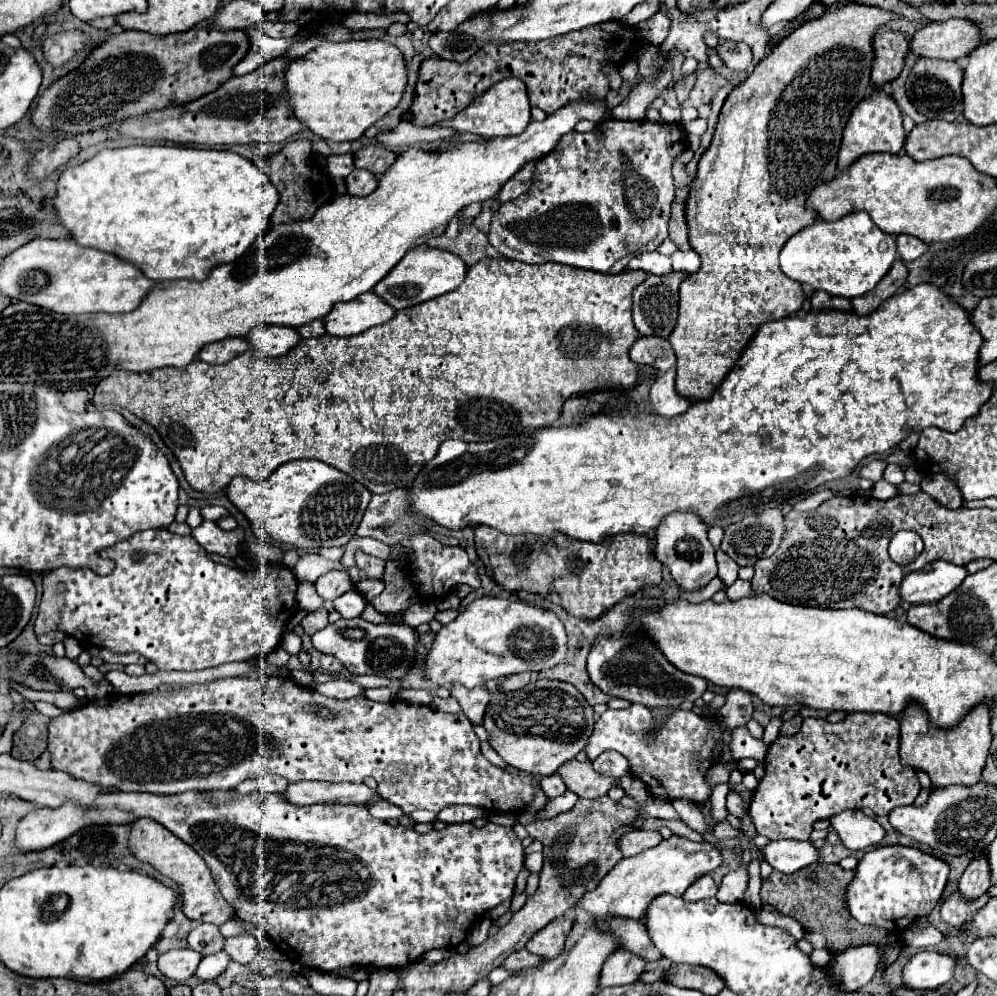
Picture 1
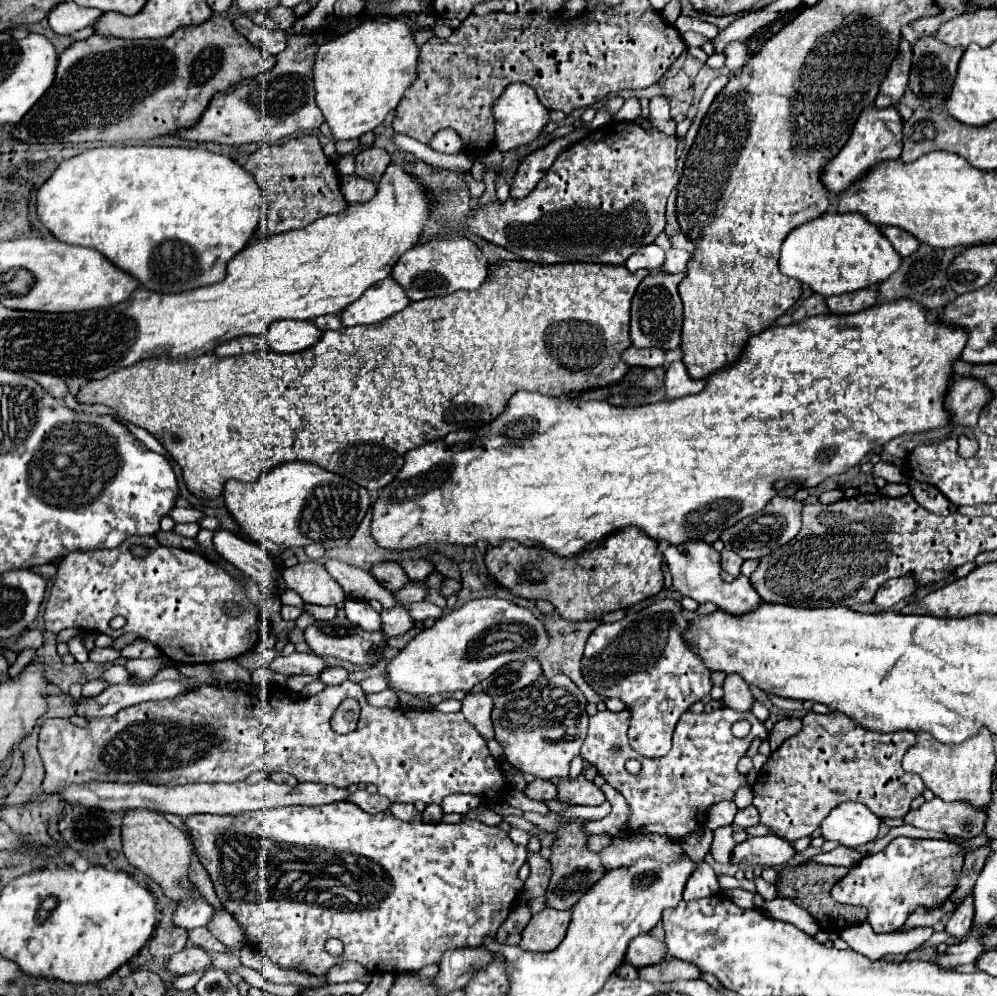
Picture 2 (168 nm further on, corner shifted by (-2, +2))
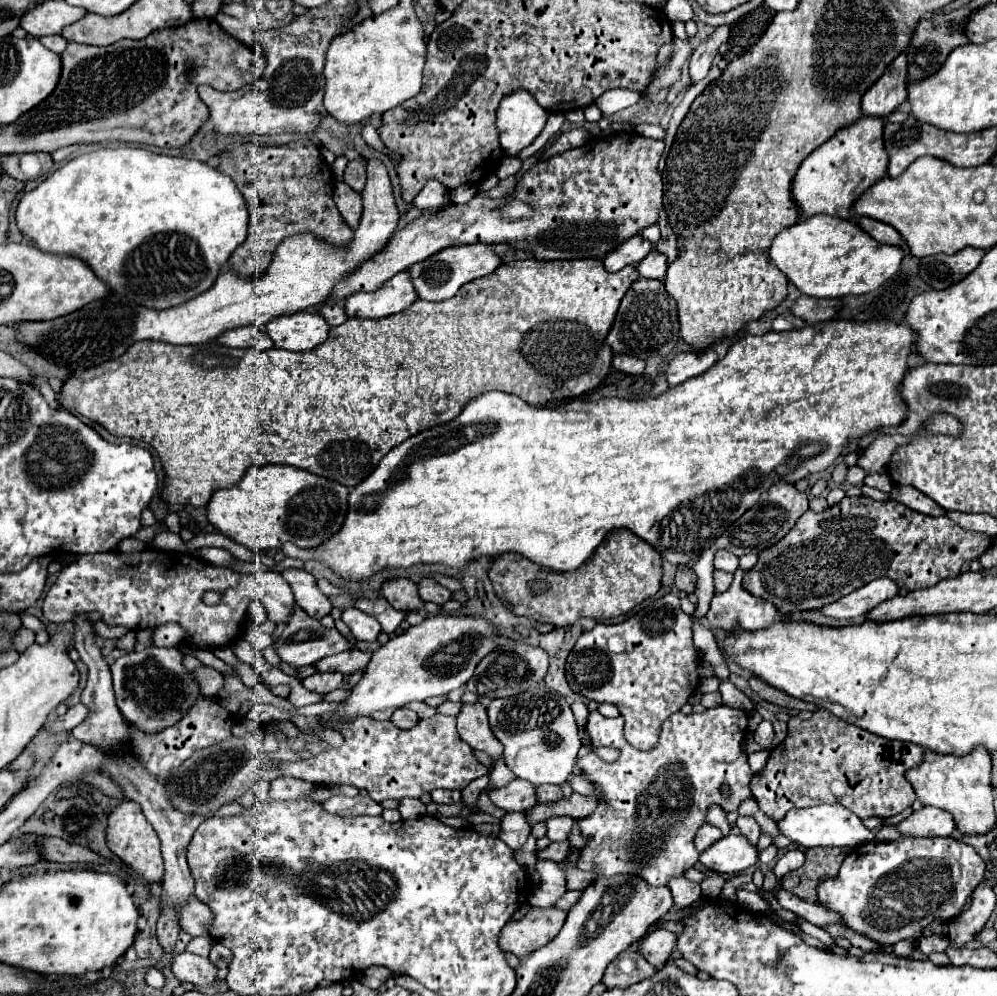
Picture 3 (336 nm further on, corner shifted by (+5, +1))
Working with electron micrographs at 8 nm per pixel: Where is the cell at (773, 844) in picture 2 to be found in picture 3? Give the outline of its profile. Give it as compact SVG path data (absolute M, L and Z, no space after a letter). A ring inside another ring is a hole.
M727 835L709 847L699 861L717 873L741 873L759 861L759 849L743 835Z

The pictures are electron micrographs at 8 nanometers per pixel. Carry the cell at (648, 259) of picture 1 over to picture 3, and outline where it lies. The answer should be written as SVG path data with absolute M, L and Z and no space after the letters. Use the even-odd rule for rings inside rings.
M635 235L629 239L629 243L623 243L617 247L617 251L611 251L605 259L603 265L607 271L621 271L627 265L637 265L641 259L645 259L651 253L651 243L643 239L641 235Z

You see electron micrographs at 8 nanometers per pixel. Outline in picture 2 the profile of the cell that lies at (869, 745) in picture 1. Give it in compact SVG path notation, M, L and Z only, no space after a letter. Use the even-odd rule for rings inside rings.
M808 712L802 718L802 730L784 740L784 744L770 754L768 762L758 772L752 784L754 806L760 812L760 822L772 828L778 836L794 842L798 838L810 836L826 814L842 802L860 802L872 810L878 818L904 818L910 810L910 802L924 792L924 782L916 774L908 774L902 768L902 758L908 748L916 744L914 732L872 732L856 726L848 716L840 712L816 714Z

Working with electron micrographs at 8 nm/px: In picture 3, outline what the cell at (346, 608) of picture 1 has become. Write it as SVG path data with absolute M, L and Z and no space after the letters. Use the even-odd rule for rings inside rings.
M355 607L343 609L341 619L351 629L351 633L357 641L377 641L377 635L381 633L381 625L377 623L377 619L373 619L371 615L367 615Z

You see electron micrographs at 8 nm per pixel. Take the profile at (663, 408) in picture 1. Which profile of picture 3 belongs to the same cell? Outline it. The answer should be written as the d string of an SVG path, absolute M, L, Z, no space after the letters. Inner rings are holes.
M707 349L707 351L701 351L701 353L695 353L695 351L677 353L669 361L669 367L665 371L669 387L681 385L687 379L703 375L715 361L717 361L717 353L713 349Z

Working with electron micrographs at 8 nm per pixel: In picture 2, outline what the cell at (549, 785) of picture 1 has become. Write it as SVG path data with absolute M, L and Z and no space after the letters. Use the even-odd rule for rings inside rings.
M532 780L530 784L526 784L524 794L532 800L540 800L540 802L548 802L556 798L556 786L550 780Z

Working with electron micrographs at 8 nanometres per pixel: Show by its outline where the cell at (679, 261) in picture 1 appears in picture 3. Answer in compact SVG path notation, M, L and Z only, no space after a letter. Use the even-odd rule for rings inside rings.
M651 251L639 265L637 265L637 271L639 275L647 277L647 279L665 279L665 273L667 273L667 255L659 253L659 251Z

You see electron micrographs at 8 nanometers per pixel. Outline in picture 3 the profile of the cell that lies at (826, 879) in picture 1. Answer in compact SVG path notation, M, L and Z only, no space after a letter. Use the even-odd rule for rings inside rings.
M813 847L805 853L807 861L801 869L791 871L783 879L783 889L803 901L817 903L817 887L825 879L833 879L847 857L849 849L841 847Z

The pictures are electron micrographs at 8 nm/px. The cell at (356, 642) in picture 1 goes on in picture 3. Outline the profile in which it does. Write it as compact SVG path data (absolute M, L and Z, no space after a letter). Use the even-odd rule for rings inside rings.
M295 609L281 639L275 643L281 661L293 663L295 667L311 665L323 657L349 651L351 647L353 643L335 627L323 627L319 619L309 617L303 609Z

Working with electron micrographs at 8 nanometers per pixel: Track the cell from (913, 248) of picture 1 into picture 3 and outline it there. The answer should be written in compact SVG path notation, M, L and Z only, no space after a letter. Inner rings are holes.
M861 217L861 219L859 219L859 225L863 227L863 231L867 231L867 233L869 233L875 241L879 241L879 243L895 245L895 247L901 247L901 245L903 245L901 235L899 235L891 225L885 225L885 223L875 221L875 219L869 219L869 217Z

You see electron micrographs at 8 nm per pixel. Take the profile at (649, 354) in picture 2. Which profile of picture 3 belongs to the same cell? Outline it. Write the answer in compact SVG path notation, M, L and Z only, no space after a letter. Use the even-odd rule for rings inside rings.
M615 355L613 357L613 367L617 371L623 371L623 373L629 373L629 375L637 375L645 369L645 361L641 359L635 359L631 355Z

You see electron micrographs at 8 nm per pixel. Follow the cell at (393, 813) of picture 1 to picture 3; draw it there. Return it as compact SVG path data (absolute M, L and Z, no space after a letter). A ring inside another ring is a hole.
M337 795L331 797L323 803L323 807L329 813L337 813L337 815L347 815L347 817L355 817L355 815L381 815L383 807L373 801L369 795L355 795L355 797L347 797L347 795Z

